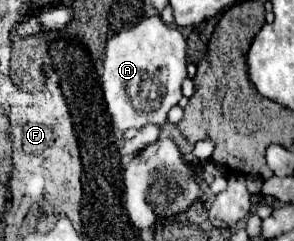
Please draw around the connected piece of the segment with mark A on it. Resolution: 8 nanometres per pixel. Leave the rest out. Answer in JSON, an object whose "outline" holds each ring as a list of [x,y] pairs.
{"outline":[[[145,17],[135,27],[121,29],[117,35],[111,35],[105,45],[105,59],[103,59],[103,95],[113,119],[113,127],[119,131],[127,129],[141,129],[143,125],[157,125],[163,127],[167,121],[167,113],[171,107],[179,103],[181,83],[187,77],[187,63],[185,63],[187,43],[177,27],[169,27],[161,21],[161,17]]]}

